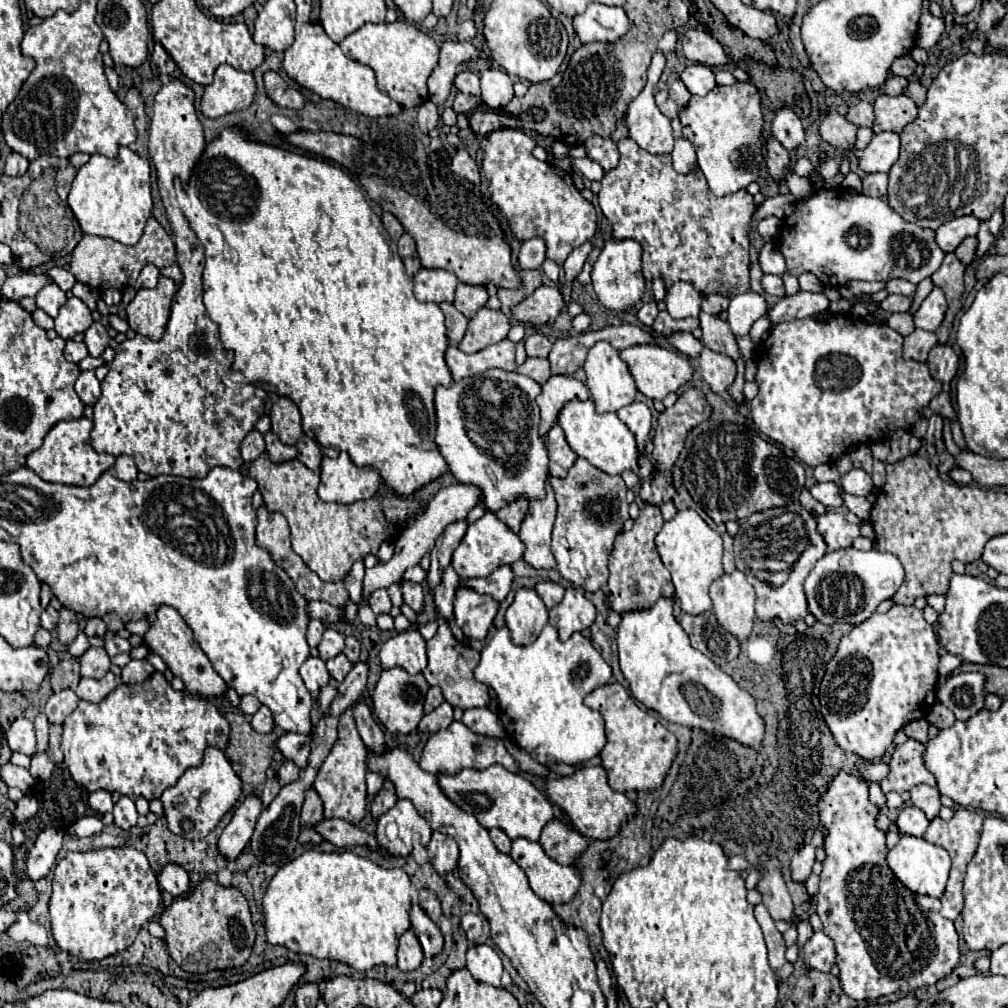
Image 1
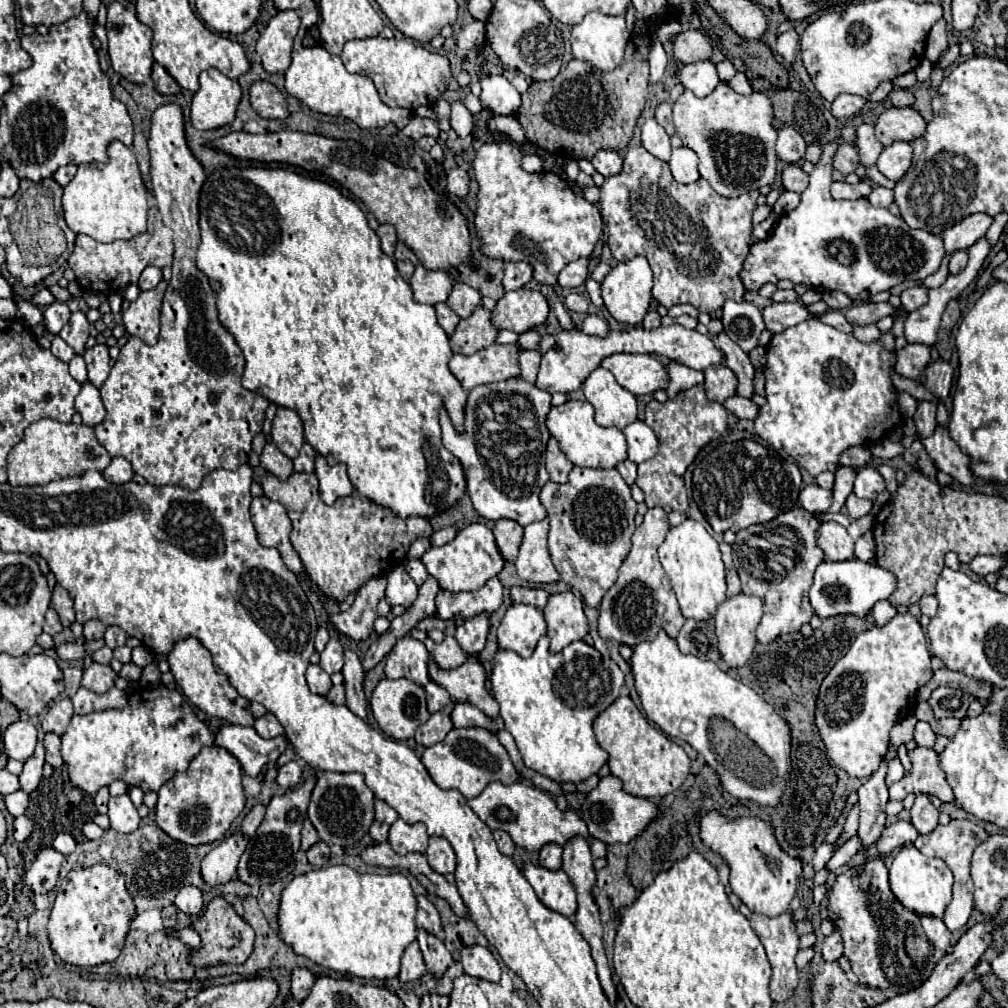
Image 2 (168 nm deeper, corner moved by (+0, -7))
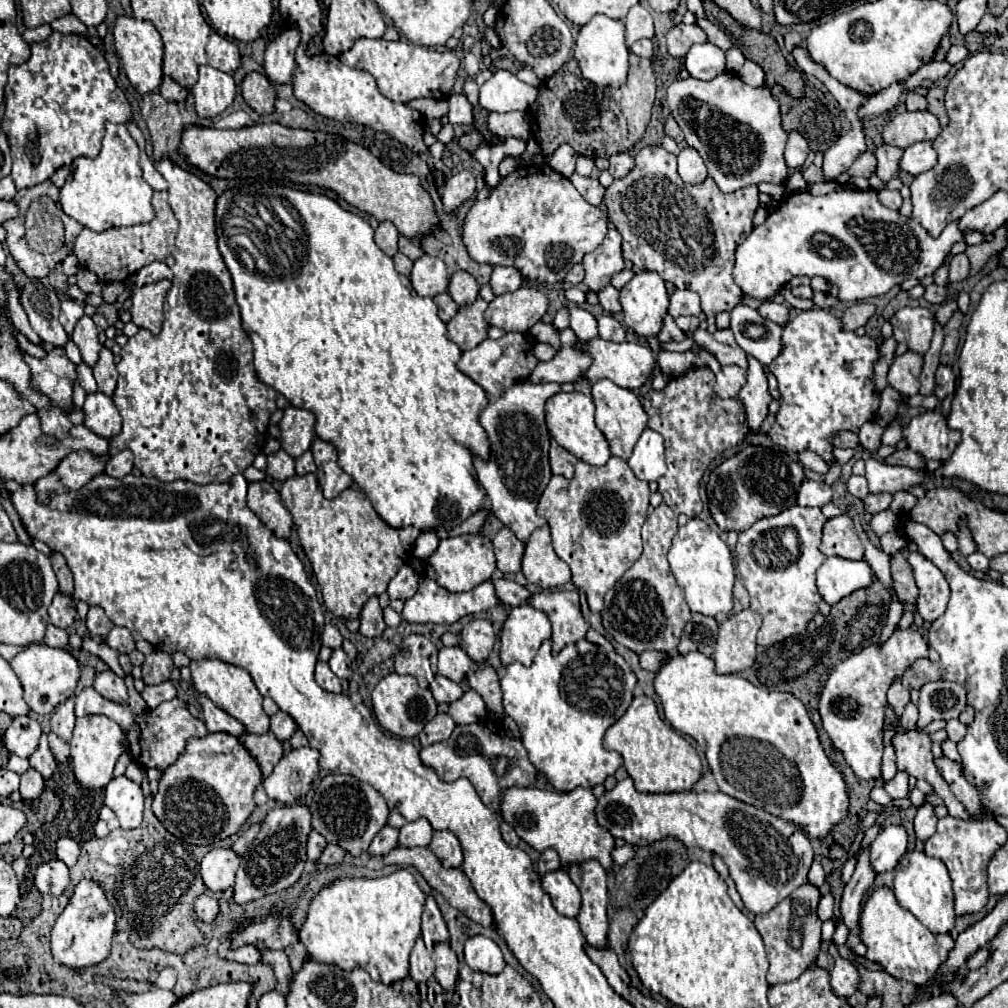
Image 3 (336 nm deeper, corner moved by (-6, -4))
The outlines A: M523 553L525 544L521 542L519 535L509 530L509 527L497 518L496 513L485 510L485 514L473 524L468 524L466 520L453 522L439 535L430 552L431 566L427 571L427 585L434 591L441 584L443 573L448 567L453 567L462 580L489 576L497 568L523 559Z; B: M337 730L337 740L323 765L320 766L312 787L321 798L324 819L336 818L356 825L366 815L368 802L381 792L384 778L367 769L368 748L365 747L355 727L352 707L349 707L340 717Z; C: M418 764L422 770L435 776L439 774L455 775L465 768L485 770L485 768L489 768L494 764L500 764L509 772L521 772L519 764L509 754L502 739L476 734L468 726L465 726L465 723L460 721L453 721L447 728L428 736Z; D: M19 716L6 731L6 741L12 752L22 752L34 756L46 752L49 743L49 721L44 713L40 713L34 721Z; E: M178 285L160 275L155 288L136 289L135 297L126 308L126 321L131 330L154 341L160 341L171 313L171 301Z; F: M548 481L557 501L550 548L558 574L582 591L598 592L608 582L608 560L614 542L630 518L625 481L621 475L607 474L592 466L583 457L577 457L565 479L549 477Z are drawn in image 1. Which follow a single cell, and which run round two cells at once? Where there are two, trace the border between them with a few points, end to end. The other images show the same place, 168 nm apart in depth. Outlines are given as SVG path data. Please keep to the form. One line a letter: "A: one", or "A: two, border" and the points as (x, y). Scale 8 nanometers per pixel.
A: two, border (468, 524), (459, 543), (452, 552), (450, 566)
B: two, border (367, 770), (365, 773), (365, 792), (369, 801)
C: one
D: two, border (34, 721), (35, 738), (35, 754)
E: one
F: one

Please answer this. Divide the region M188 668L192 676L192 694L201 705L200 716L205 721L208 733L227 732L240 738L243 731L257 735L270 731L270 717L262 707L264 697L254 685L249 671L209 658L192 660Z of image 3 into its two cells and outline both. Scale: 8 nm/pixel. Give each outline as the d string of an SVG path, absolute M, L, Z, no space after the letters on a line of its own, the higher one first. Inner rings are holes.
M209 658L192 660L188 668L192 676L191 690L206 694L217 707L241 722L246 731L257 735L270 731L270 717L262 707L264 697L257 690L257 686L254 685L249 671L240 666L233 666L221 662L221 660Z
M196 691L192 692L196 697L196 701L201 705L202 711L200 713L201 718L204 719L208 733L210 732L227 732L227 734L233 734L236 738L240 738L243 731L246 731L241 722L235 720L227 714L227 712L217 707L206 694Z

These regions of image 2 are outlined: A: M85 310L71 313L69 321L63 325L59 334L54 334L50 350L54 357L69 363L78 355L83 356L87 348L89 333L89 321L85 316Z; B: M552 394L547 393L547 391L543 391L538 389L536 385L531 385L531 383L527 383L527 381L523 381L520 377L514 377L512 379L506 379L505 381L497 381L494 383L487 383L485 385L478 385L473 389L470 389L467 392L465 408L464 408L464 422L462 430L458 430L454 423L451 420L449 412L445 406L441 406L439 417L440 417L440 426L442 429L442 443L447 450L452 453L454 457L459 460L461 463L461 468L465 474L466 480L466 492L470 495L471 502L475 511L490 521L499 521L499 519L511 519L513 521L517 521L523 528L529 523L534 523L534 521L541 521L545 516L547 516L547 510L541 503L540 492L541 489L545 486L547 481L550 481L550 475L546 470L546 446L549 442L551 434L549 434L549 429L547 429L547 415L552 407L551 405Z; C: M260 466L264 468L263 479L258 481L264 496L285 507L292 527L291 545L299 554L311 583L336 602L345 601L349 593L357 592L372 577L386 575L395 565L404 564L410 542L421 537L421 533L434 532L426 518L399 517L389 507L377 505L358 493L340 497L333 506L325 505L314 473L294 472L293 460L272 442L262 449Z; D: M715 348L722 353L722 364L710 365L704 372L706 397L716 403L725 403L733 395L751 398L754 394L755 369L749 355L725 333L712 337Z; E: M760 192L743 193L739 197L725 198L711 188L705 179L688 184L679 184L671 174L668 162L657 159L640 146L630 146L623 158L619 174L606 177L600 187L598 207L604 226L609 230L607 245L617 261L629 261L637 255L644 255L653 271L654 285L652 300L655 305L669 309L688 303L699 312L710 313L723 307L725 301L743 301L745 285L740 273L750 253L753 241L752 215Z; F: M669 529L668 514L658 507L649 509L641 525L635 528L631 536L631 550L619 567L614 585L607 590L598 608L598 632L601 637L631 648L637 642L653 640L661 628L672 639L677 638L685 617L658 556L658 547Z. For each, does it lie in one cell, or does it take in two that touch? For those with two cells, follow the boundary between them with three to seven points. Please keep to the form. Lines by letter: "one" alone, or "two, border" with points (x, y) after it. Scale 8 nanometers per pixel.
A: two, border (58, 336), (68, 344), (77, 353)
B: one
C: two, border (263, 472), (271, 472), (280, 479), (288, 477), (294, 472)
D: two, border (722, 364), (736, 377), (737, 393)
E: one
F: one

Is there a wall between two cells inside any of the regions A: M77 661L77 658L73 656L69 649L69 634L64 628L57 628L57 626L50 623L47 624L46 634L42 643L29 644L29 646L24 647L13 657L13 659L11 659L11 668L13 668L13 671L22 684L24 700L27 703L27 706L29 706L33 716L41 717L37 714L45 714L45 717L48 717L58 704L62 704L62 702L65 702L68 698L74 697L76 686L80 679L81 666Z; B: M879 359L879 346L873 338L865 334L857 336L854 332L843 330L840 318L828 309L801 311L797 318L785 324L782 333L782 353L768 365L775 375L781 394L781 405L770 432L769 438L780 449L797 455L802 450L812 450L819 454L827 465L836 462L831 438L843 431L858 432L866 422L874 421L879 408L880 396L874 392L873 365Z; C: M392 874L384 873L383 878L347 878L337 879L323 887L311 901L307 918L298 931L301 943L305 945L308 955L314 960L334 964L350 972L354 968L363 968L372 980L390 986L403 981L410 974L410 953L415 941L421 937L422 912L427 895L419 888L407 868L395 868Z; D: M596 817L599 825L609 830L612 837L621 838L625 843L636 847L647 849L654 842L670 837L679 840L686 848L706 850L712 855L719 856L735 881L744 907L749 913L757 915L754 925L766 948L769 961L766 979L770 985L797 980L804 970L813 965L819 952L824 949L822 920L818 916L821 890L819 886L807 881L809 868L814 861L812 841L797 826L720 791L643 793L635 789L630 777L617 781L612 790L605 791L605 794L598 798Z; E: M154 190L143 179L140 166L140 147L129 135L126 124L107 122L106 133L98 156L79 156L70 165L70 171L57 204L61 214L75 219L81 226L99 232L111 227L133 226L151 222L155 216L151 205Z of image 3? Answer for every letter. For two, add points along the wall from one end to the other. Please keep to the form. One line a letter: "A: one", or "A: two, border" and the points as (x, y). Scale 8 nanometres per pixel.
A: two, border (42, 643), (52, 647), (68, 649)
B: one
C: one
D: two, border (807, 881), (796, 887), (770, 909), (756, 914)
E: one

